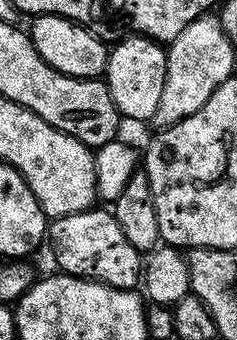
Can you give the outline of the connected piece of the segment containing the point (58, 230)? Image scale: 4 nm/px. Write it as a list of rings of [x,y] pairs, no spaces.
[[[97,210],[80,211],[52,220],[47,227],[47,247],[53,250],[54,261],[66,275],[94,279],[96,283],[106,283],[124,291],[134,290],[143,279],[142,252],[127,241],[112,213]]]

